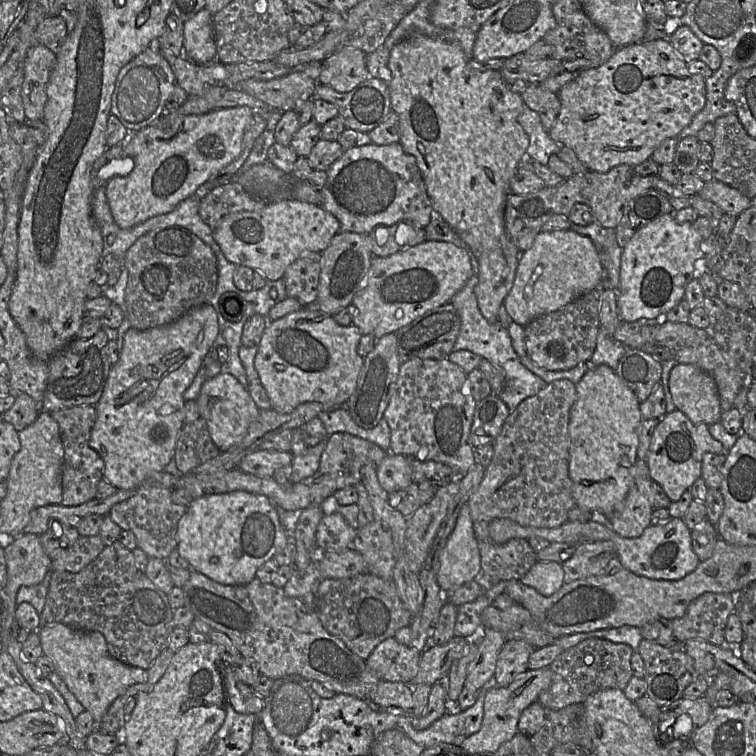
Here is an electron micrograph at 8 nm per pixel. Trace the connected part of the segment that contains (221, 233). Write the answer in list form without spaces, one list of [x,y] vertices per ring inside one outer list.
[[[287,199],[269,203],[262,210],[232,214],[213,230],[214,239],[227,260],[258,270],[268,280],[277,281],[304,253],[323,252],[340,231],[340,221],[321,205]]]

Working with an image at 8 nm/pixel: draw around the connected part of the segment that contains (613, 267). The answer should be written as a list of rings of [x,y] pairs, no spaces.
[[[595,221],[584,226],[572,224],[571,229],[588,236],[594,242],[599,255],[601,255],[605,277],[610,281],[613,289],[617,291],[623,248],[618,244],[616,229],[603,227]]]

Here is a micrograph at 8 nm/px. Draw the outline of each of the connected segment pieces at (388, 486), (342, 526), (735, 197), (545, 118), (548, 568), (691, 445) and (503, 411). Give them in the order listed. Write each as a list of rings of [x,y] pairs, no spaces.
[[[388,452],[377,467],[377,477],[389,494],[407,488],[413,482],[411,458]]]
[[[339,512],[324,514],[316,531],[318,550],[342,552],[350,547],[358,529],[350,526]]]
[[[715,178],[705,183],[698,194],[702,198],[715,203],[725,213],[736,216],[739,216],[751,204],[751,199],[743,195],[739,190]]]
[[[529,84],[521,96],[524,103],[539,114],[544,128],[549,132],[556,124],[561,109],[558,95],[540,84]]]
[[[538,561],[520,581],[544,596],[551,596],[565,584],[564,570],[558,562]]]
[[[675,410],[665,414],[655,428],[650,447],[648,450],[647,464],[652,480],[657,482],[665,491],[672,502],[680,500],[683,493],[691,488],[695,481],[702,475],[702,459],[705,453],[715,453],[727,455],[723,445],[714,439],[709,432],[709,425],[694,424],[681,411]]]
[[[496,394],[477,402],[469,434],[469,443],[480,446],[492,443],[499,435],[511,411]]]

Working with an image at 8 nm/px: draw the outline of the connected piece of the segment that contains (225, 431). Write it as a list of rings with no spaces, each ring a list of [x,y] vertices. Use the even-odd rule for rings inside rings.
[[[229,372],[207,379],[202,385],[197,404],[200,416],[205,419],[210,436],[221,452],[242,441],[260,411],[247,388]]]

